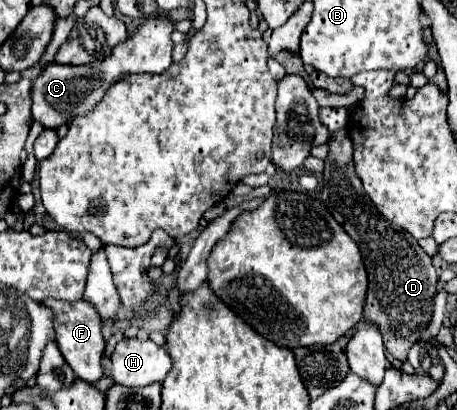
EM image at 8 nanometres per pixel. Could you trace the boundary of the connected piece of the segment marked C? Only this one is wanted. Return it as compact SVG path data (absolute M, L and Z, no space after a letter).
M160 16L144 20L128 40L120 42L118 48L112 48L110 56L96 60L96 64L88 66L64 66L64 64L46 64L32 82L32 118L38 120L44 128L56 130L62 124L70 124L76 116L92 112L96 104L108 92L108 86L122 80L122 76L130 74L160 74L170 66L172 60L172 32L174 20Z

